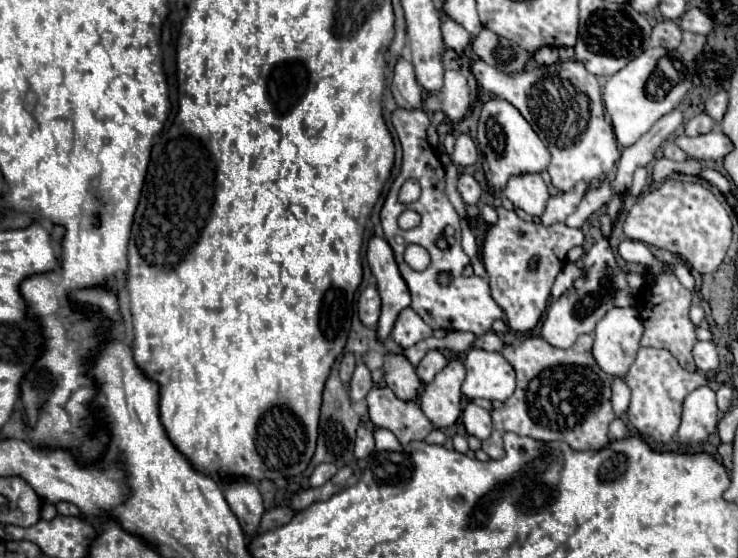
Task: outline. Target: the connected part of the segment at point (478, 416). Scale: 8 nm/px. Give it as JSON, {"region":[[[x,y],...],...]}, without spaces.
{"region":[[[469,402],[463,410],[463,424],[467,434],[477,436],[479,440],[485,440],[491,434],[491,412]]]}

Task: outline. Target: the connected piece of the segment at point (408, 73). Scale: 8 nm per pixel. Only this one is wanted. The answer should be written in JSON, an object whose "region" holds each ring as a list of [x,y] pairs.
{"region":[[[399,58],[397,66],[395,66],[391,92],[393,92],[395,102],[399,106],[403,106],[405,110],[423,108],[423,90],[421,90],[421,86],[415,80],[413,66],[405,58]]]}

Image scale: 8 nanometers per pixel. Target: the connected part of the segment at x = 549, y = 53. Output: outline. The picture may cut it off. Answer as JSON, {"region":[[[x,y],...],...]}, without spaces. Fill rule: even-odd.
{"region":[[[545,46],[545,48],[539,48],[537,52],[535,52],[535,62],[537,64],[541,64],[541,66],[549,66],[549,64],[555,64],[557,60],[559,60],[559,52],[557,52],[557,48],[549,48],[549,46]]]}

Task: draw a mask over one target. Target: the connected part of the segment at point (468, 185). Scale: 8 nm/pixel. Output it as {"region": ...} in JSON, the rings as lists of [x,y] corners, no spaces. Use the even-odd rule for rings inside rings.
{"region":[[[471,174],[459,176],[459,194],[463,196],[465,204],[477,204],[483,193],[483,189]]]}

